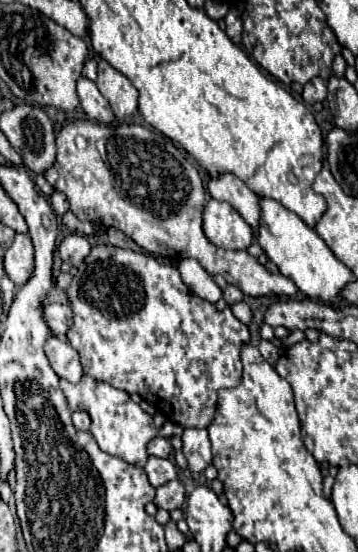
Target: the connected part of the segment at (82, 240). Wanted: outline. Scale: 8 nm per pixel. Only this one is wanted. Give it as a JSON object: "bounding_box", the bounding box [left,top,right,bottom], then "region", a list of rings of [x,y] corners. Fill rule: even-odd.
{"bounding_box":[59,233,91,267],"region":[[[69,233],[65,235],[65,239],[61,241],[59,245],[59,255],[65,263],[73,265],[73,267],[79,267],[83,263],[83,259],[89,255],[91,247],[89,247],[89,241],[87,237],[83,235],[77,235],[77,233]]]}

